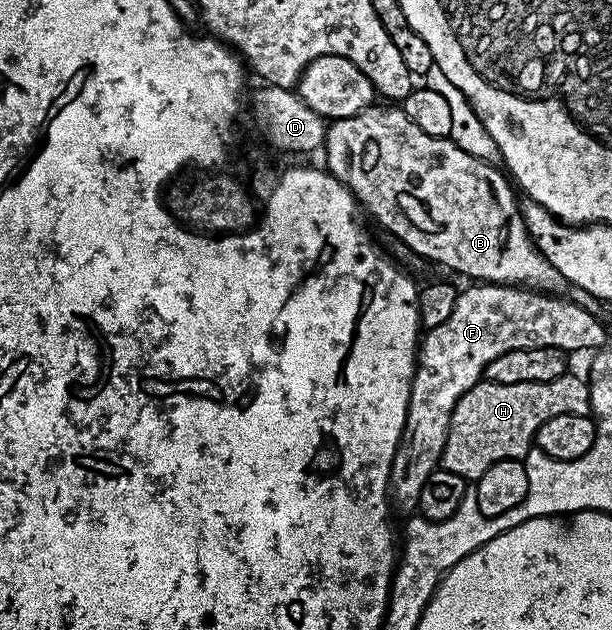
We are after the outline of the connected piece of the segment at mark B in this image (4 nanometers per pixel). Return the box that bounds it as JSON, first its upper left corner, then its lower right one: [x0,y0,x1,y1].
[324,106,575,296]

